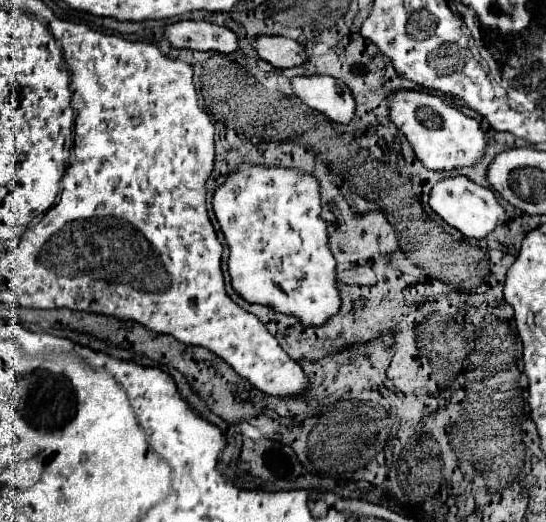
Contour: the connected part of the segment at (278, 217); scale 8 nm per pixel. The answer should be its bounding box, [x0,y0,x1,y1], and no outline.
[213,164,339,326]

